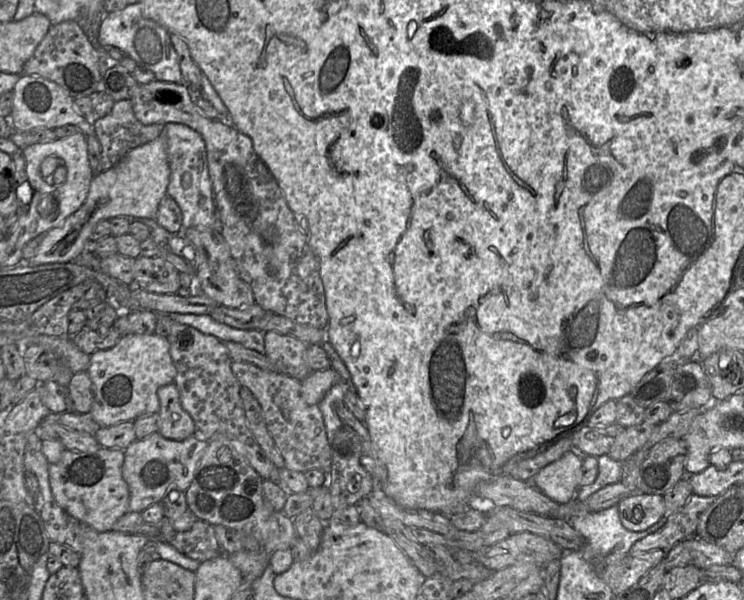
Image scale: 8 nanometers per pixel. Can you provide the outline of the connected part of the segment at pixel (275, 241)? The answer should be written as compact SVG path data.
M160 80L147 84L139 83L134 86L130 101L136 118L144 125L182 123L203 137L221 234L229 246L239 277L253 292L255 303L267 313L284 316L299 324L327 329L329 315L318 260L306 233L301 229L298 217L289 208L274 176L256 154L251 138L229 122L211 120L203 116L193 104L185 84Z

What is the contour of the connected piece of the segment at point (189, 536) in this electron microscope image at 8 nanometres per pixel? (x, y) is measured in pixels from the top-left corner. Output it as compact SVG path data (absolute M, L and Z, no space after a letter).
M197 519L189 530L177 532L173 539L166 542L200 563L223 554L213 525L200 519Z

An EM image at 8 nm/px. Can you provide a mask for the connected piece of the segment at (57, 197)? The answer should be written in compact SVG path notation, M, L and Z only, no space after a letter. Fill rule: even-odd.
M77 131L69 137L56 139L48 143L33 144L20 150L25 159L27 179L33 191L29 206L37 208L41 215L49 215L51 219L57 217L58 223L62 223L67 217L76 212L84 203L89 192L93 171L88 160L86 137L81 131ZM48 156L56 156L64 162L67 174L63 184L49 185L41 176L41 162Z

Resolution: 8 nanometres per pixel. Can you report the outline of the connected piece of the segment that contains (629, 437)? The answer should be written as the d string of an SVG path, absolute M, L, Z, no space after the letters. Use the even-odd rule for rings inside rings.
M644 421L625 428L617 436L607 455L616 461L624 462L645 445L655 426Z

